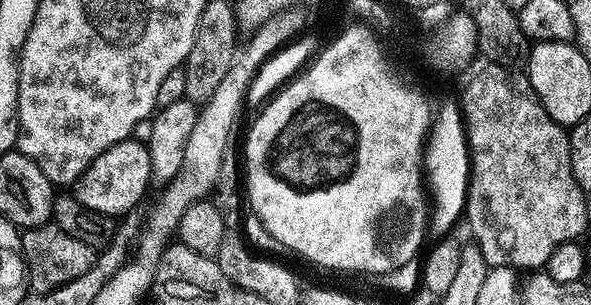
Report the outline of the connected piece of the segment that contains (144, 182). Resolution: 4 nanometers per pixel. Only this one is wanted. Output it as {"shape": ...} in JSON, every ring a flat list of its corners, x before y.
{"shape":[[129,137,105,148,105,152,101,152,101,156,97,156,97,160,93,160,89,168,81,172,73,183,73,193,77,200,81,200,81,204,85,204,85,208,120,216,129,213,146,196,147,186,152,185,149,152,146,141,135,141,134,137]]}

